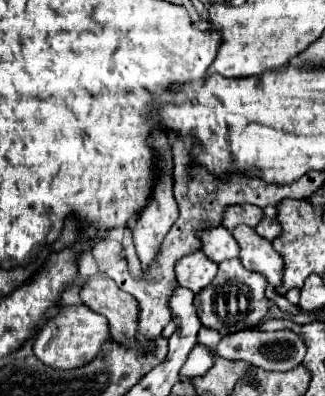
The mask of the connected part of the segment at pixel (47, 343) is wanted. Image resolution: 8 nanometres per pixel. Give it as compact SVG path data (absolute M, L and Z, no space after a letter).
M83 304L63 306L63 310L59 310L51 318L51 322L47 322L47 326L43 326L43 330L39 330L39 334L35 336L33 352L43 364L51 368L73 370L95 360L103 352L103 346L109 344L109 340L111 340L111 332L109 332L107 318L95 314Z

